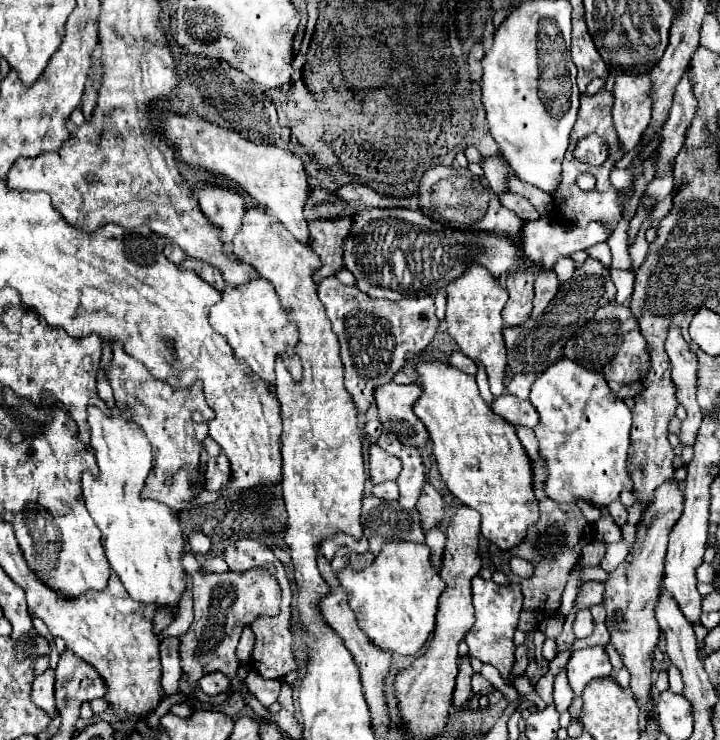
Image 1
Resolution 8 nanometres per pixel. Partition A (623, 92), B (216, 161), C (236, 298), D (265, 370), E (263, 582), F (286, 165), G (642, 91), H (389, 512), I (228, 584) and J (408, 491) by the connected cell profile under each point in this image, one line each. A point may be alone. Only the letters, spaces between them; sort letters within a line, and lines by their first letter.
A G
B F
C D
E I
H
J

